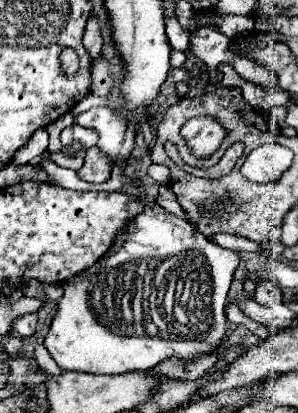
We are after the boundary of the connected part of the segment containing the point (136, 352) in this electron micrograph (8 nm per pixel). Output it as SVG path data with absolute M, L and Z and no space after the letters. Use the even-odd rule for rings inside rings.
M141 192L141 194L137 194L137 198L139 198L139 202L141 202L141 204L143 204L143 206L145 206L145 208L143 208L143 212L141 212L141 214L137 214L137 216L135 216L135 218L133 218L133 220L129 220L129 222L127 222L127 224L125 224L125 228L123 228L123 234L125 234L125 242L123 242L123 246L121 246L121 250L117 250L117 251L112 251L112 250L110 250L110 249L111 249L111 248L112 248L112 246L111 246L111 247L110 247L110 248L109 248L109 250L108 250L108 251L107 251L107 252L106 252L106 253L105 253L105 254L104 254L104 256L103 256L103 257L102 257L102 258L101 258L101 268L91 268L91 270L85 270L85 272L81 272L81 274L77 274L77 276L75 276L75 278L71 278L71 280L67 280L67 282L65 282L65 284L63 284L63 290L65 290L65 294L63 294L63 298L61 298L61 302L59 302L59 310L57 310L57 316L55 316L55 318L53 318L53 324L51 324L51 328L49 328L49 334L47 334L47 338L45 338L45 348L47 348L47 350L49 350L49 354L51 354L51 356L53 356L53 360L55 360L55 362L57 362L57 364L59 364L59 368L61 368L61 370L77 370L77 372L91 372L91 374L125 374L125 372L145 372L145 370L151 370L151 368L155 368L155 366L157 366L157 364L159 364L159 362L163 362L163 360L167 360L167 358L179 358L179 360L187 360L187 362L191 362L191 360L195 360L195 358L199 358L199 356L207 356L207 354L213 354L213 352L219 352L219 350L223 350L223 340L225 340L225 338L227 338L227 318L225 318L225 304L227 304L227 290L229 290L229 286L231 286L231 282L233 282L233 272L235 272L235 268L237 268L237 264L239 264L239 252L235 252L235 250L227 250L227 248L221 248L221 246L217 246L217 244L215 244L215 242L211 242L211 240L207 240L207 238L205 238L205 236L199 236L199 232L197 232L197 230L195 230L195 228L193 228L193 226L191 226L191 224L189 224L189 222L187 222L187 220L183 220L183 218L177 218L177 216L173 216L173 214L169 214L169 212L167 212L167 210L163 210L163 208L155 208L155 206L157 206L157 202L149 202L149 198L147 198L147 194L145 194L145 192Z

